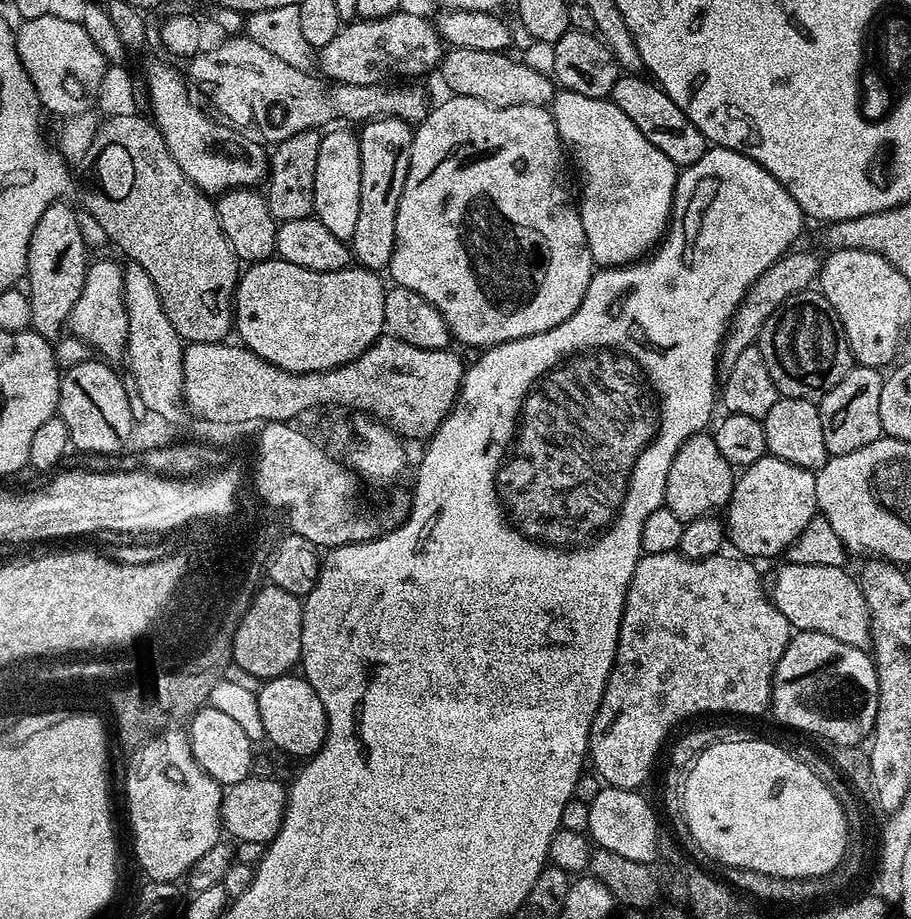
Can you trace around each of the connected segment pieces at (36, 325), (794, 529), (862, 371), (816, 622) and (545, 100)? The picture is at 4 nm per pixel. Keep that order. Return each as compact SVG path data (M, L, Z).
M64 202L51 204L41 214L32 237L28 239L28 266L26 269L26 291L30 302L31 331L37 332L45 340L55 341L60 331L72 319L72 311L82 294L90 263L89 247L80 233L80 220Z
M765 454L761 460L754 462L749 468L743 469L735 477L732 485L732 498L726 505L726 536L734 547L748 558L756 556L776 556L788 549L802 534L806 522L817 515L816 506L816 472L807 468L799 468L777 456Z
M854 366L818 402L822 418L822 438L826 438L826 450L829 456L854 454L854 450L862 450L862 446L870 446L870 442L881 439L882 418L878 414L878 406L882 402L882 386L885 373L879 368L862 368Z
M790 563L783 567L777 570L772 584L770 580L770 599L789 626L802 632L830 634L830 638L838 638L838 642L855 648L864 648L871 641L867 598L855 575L847 576L843 567Z
M452 48L443 57L444 80L452 87L451 91L458 96L469 96L485 100L499 108L506 106L538 106L551 105L557 91L552 76L538 74L538 70L530 70L523 59L511 60L504 52L487 52L473 48Z

